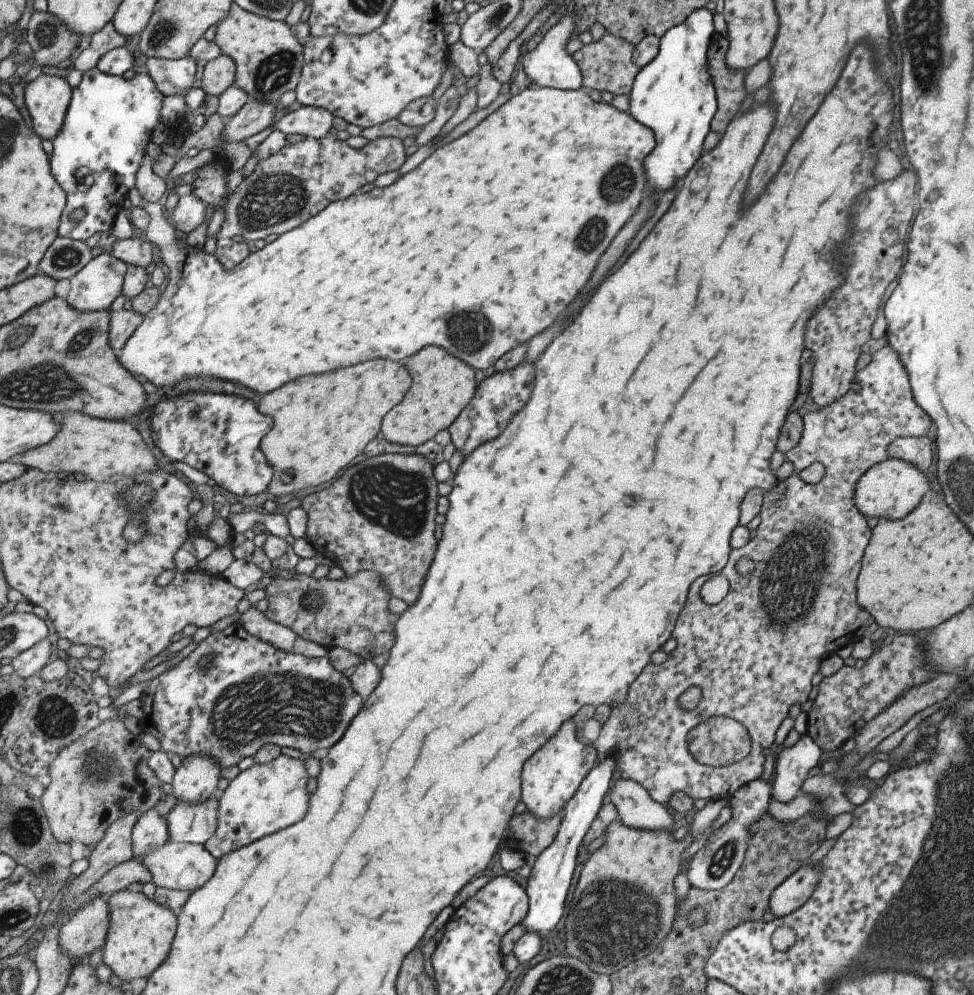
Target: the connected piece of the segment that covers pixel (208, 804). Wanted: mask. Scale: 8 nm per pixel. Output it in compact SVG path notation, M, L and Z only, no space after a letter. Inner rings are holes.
M220 794L198 802L178 802L168 813L169 840L174 844L205 844L218 826Z

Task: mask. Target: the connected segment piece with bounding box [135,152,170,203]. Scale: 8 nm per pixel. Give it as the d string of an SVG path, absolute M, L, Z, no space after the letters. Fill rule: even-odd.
M146 152L135 176L135 187L145 203L163 202L170 190L169 182L154 173L152 164L151 156Z

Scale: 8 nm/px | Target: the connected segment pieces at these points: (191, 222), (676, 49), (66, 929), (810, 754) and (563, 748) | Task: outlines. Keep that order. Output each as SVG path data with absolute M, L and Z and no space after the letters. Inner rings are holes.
M194 195L180 197L176 208L169 213L169 218L182 236L197 228L206 220L206 204Z
M700 7L690 13L684 22L669 28L659 38L659 51L652 62L649 62L634 79L631 93L629 94L630 114L638 122L650 127L655 134L656 146L650 156L644 160L648 186L654 192L664 192L674 186L678 178L682 178L694 162L704 152L703 144L712 132L711 120L717 111L717 98L715 86L709 73L709 46L716 36L714 29L714 14L707 7Z
M105 895L93 899L59 928L58 944L69 961L83 960L102 948L109 927L109 904Z
M808 733L790 747L784 747L775 762L771 797L788 802L801 790L802 783L813 768L819 768L823 752L815 745Z
M572 718L564 722L562 730L546 742L542 750L534 752L534 758L526 762L522 772L522 800L531 815L545 819L562 812L565 804L574 796L578 785L598 762L596 747L578 742Z

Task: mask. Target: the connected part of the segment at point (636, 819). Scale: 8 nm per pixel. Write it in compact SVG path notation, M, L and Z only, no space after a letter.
M620 777L614 782L614 785L610 789L610 800L617 808L617 818L620 819L624 825L647 831L666 829L671 832L674 818L670 816L670 812L666 810L666 807L663 806L663 804L655 801L645 787L639 785L636 781Z

